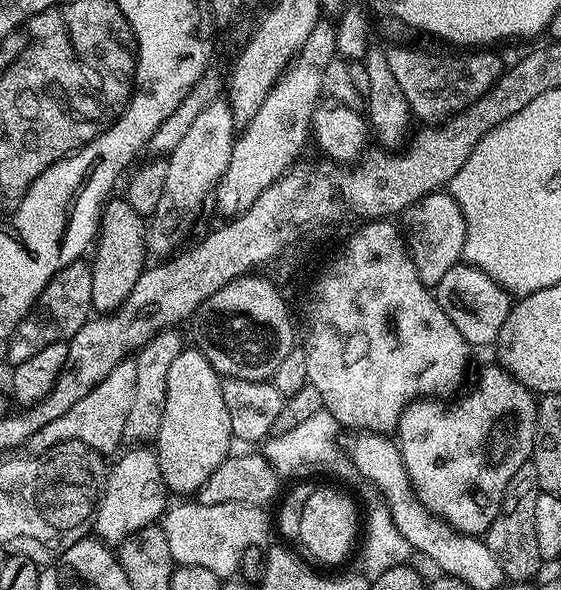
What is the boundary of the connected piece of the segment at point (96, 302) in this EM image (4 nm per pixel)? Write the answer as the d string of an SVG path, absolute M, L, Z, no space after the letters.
M109 199L100 213L98 235L94 241L96 257L91 257L90 260L94 278L92 306L100 314L115 312L123 306L130 290L134 290L134 282L138 282L144 272L144 256L149 255L145 217L134 214L134 209L128 205L127 199L116 199Z

